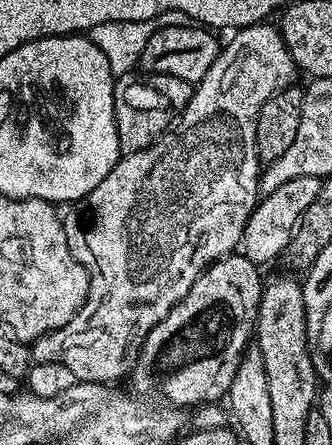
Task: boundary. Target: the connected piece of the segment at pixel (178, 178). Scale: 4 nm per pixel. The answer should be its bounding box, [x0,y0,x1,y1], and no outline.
[30,21,296,384]

